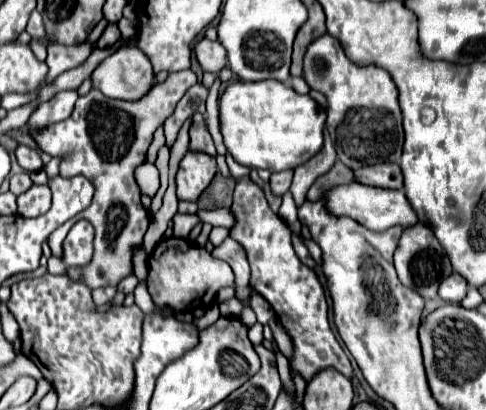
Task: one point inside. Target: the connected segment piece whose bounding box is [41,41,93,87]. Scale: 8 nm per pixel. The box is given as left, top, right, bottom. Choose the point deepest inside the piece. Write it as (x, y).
(61, 59)

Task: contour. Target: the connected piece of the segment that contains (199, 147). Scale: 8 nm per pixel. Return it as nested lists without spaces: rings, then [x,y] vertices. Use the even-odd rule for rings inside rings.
[[[195,113],[193,115],[193,123],[191,123],[191,129],[189,129],[189,137],[191,137],[191,143],[189,143],[189,151],[195,151],[195,153],[207,153],[211,157],[215,157],[215,145],[213,145],[213,139],[205,127],[205,121],[201,117],[201,113]]]

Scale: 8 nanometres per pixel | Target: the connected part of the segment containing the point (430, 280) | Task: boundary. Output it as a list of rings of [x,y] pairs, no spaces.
[[[423,223],[411,225],[411,229],[403,231],[399,245],[395,249],[395,269],[397,269],[399,281],[405,287],[415,289],[423,299],[435,299],[441,279],[449,277],[453,273],[451,263],[443,251],[443,247],[439,245],[439,241],[435,241],[435,235]]]

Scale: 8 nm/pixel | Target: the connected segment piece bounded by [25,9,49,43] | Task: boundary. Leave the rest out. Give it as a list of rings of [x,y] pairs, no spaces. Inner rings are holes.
[[[35,9],[29,18],[25,31],[31,35],[31,37],[39,37],[39,39],[45,39],[47,43],[49,43],[49,39],[43,35],[45,33],[45,29],[43,29],[43,19],[41,19],[41,15]]]

